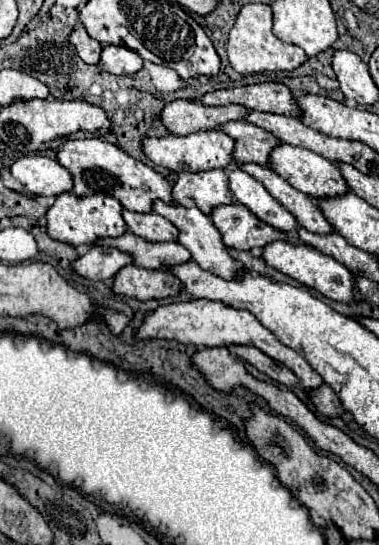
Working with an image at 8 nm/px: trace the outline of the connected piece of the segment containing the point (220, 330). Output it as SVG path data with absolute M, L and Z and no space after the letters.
M192 299L188 303L170 303L164 307L158 307L154 313L146 317L146 323L138 331L140 339L176 339L184 345L196 345L196 347L228 347L228 345L254 345L260 351L264 351L274 361L286 365L292 369L302 385L306 389L316 389L322 385L322 377L306 363L306 359L296 353L294 349L282 345L250 311L234 309L228 305L222 305L220 301L210 299Z

